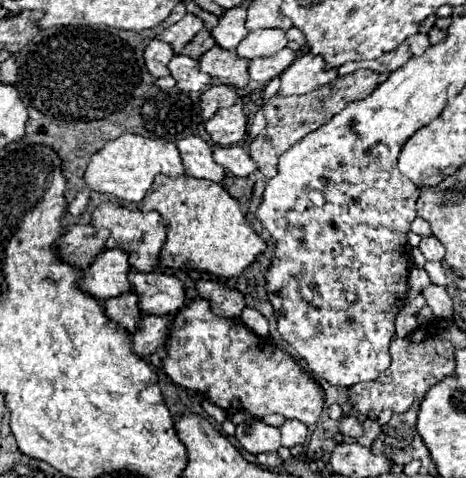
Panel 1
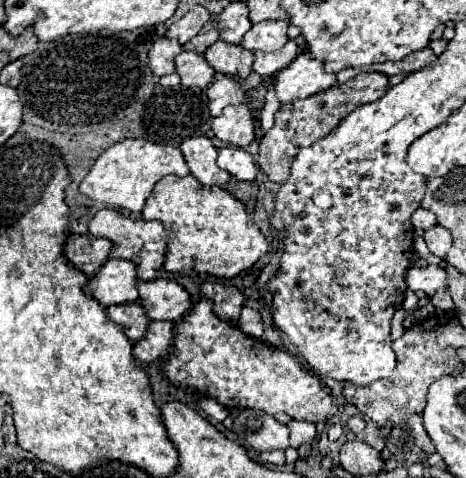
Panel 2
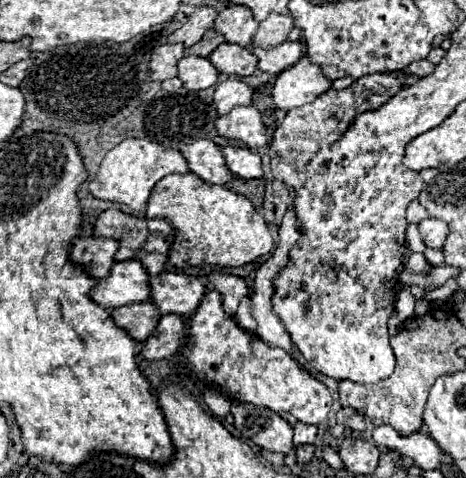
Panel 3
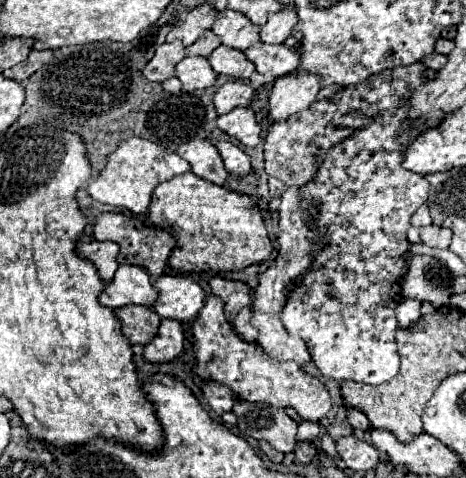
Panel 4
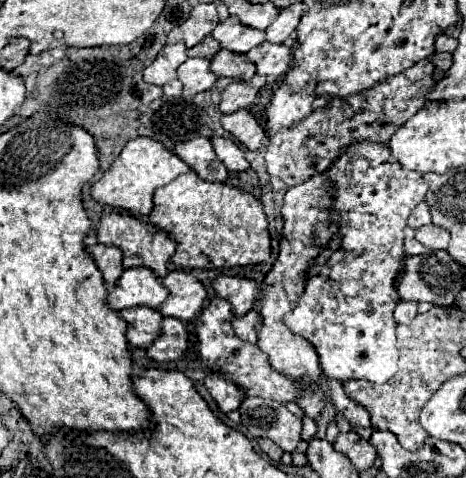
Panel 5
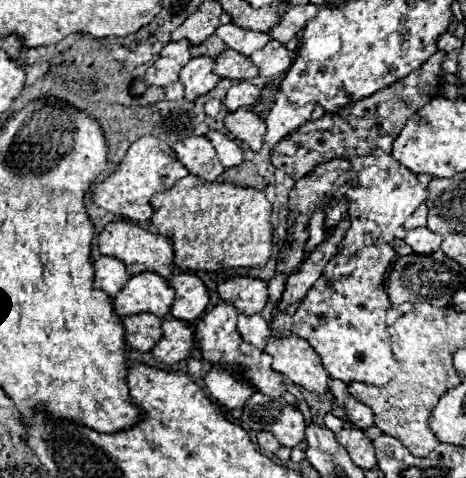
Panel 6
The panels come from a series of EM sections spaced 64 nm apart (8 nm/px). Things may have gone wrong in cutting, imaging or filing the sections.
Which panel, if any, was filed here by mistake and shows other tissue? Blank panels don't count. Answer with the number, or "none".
none

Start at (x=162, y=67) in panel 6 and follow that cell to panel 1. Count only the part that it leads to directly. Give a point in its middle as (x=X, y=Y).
(x=157, y=56)

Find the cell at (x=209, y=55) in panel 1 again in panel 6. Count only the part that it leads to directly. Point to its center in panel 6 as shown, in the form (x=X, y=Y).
(x=229, y=64)

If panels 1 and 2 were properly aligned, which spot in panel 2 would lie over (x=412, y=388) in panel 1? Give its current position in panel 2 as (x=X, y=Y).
(x=416, y=386)

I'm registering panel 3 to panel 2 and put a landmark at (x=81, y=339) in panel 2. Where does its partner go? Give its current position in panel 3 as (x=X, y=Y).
(x=79, y=344)

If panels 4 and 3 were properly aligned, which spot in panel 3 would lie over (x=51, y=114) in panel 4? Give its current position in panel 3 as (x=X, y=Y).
(x=53, y=115)

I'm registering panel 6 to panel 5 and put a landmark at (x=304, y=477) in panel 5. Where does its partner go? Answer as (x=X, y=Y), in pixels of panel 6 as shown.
(x=303, y=473)

